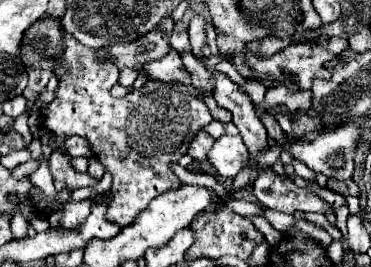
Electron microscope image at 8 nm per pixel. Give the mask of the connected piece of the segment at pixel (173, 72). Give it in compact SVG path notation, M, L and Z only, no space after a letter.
M174 49L166 57L162 57L162 59L144 63L140 67L140 73L146 73L154 81L166 81L166 83L168 81L176 81L176 83L184 83L192 95L198 93L198 89L192 87L192 83L190 83L190 73L182 65L182 59L180 59L178 51L174 51Z

